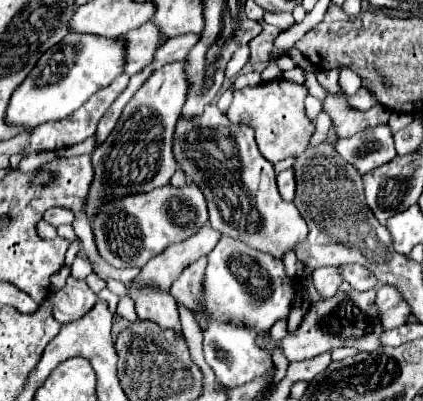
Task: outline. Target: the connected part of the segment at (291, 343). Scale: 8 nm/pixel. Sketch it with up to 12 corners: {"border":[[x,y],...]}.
{"border":[[375,290],[313,302],[295,332],[267,354],[309,360],[339,346],[379,348]]}

